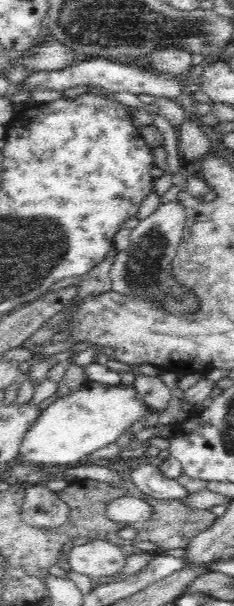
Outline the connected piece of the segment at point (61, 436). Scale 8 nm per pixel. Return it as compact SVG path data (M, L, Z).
M86 380L77 391L58 398L38 415L20 443L19 460L51 468L84 461L88 454L124 436L149 409L143 400L136 398L135 387Z

